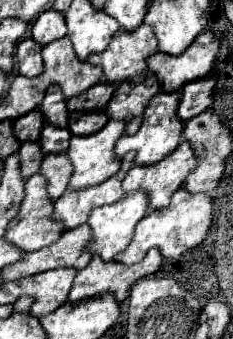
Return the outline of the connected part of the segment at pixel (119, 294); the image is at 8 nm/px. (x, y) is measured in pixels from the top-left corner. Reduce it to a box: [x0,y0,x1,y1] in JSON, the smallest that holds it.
[69,249,163,301]

